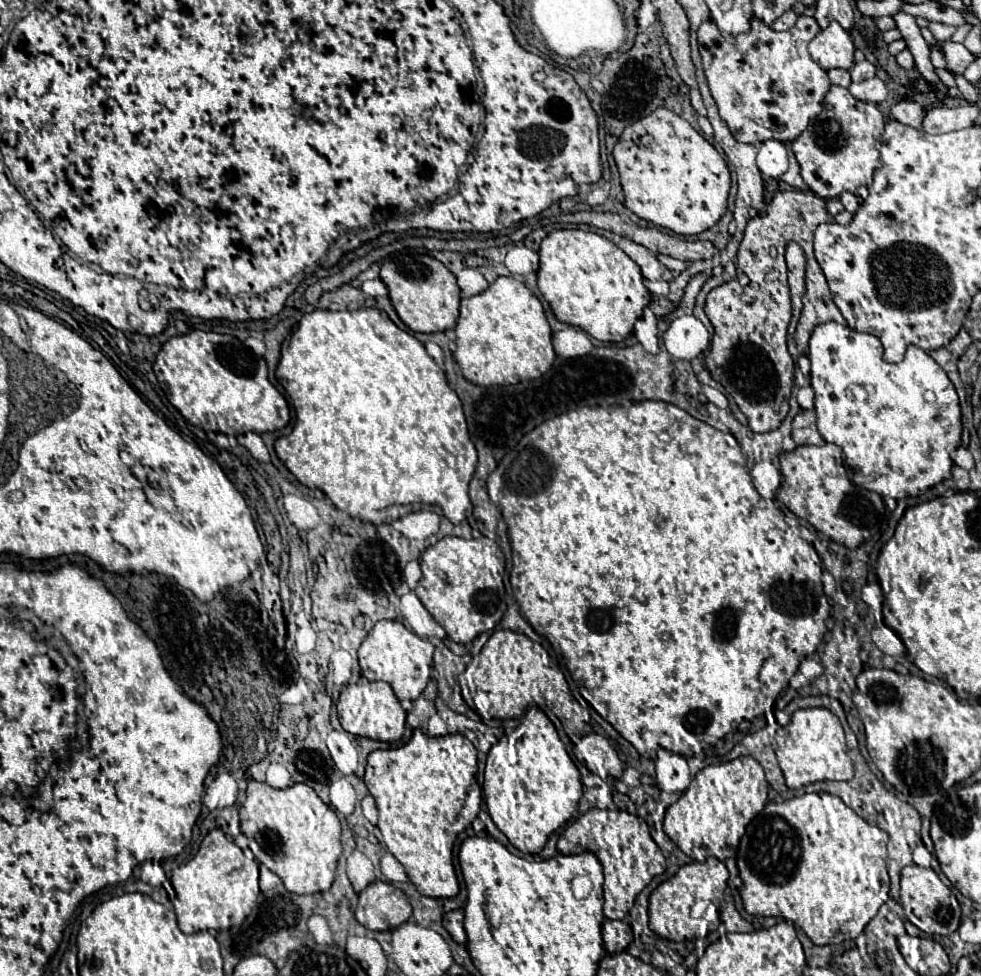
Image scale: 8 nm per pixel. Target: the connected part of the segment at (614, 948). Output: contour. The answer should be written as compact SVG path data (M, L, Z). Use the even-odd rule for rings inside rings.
M605 920L601 934L603 934L603 946L609 954L623 952L633 942L631 928L623 920Z

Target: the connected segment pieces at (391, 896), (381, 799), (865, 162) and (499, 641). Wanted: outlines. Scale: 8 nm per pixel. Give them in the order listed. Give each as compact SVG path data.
M373 882L358 894L355 918L369 930L393 930L411 918L409 898L389 882Z
M415 730L399 748L375 750L367 758L365 786L379 810L383 844L405 868L419 894L451 898L459 892L451 848L461 830L471 826L481 808L477 784L477 750L459 734L431 738Z
M831 86L823 110L809 128L793 142L791 150L799 162L803 182L823 200L837 198L843 192L857 192L859 186L873 184L873 172L881 166L875 148L877 138L883 134L885 118L875 104L855 100L847 88Z
M495 630L478 655L472 657L463 673L474 701L474 708L484 720L520 718L531 705L549 708L563 724L573 744L587 732L589 712L571 696L567 680L559 666L541 644L513 630Z

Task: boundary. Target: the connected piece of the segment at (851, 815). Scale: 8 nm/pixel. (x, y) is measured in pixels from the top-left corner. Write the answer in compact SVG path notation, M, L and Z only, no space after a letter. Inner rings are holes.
M827 792L803 794L803 796L791 798L791 800L783 800L783 802L769 802L755 816L755 820L751 820L751 824L747 826L745 836L739 842L739 850L737 850L739 876L743 880L743 885L740 888L743 906L751 916L781 916L781 918L797 924L813 940L813 944L819 944L819 946L823 946L823 944L839 944L843 940L853 940L863 932L867 922L887 902L887 892L889 892L889 874L887 874L887 862L885 862L885 858L887 858L887 840L889 840L889 836L881 828L867 824L849 806L845 806L845 802L841 798L831 796Z

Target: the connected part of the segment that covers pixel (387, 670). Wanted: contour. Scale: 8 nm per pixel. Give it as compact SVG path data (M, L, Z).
M379 620L359 646L361 674L367 680L387 682L399 700L415 700L425 690L433 662L431 656L433 644L429 640L419 638L415 632L407 630L397 620Z

